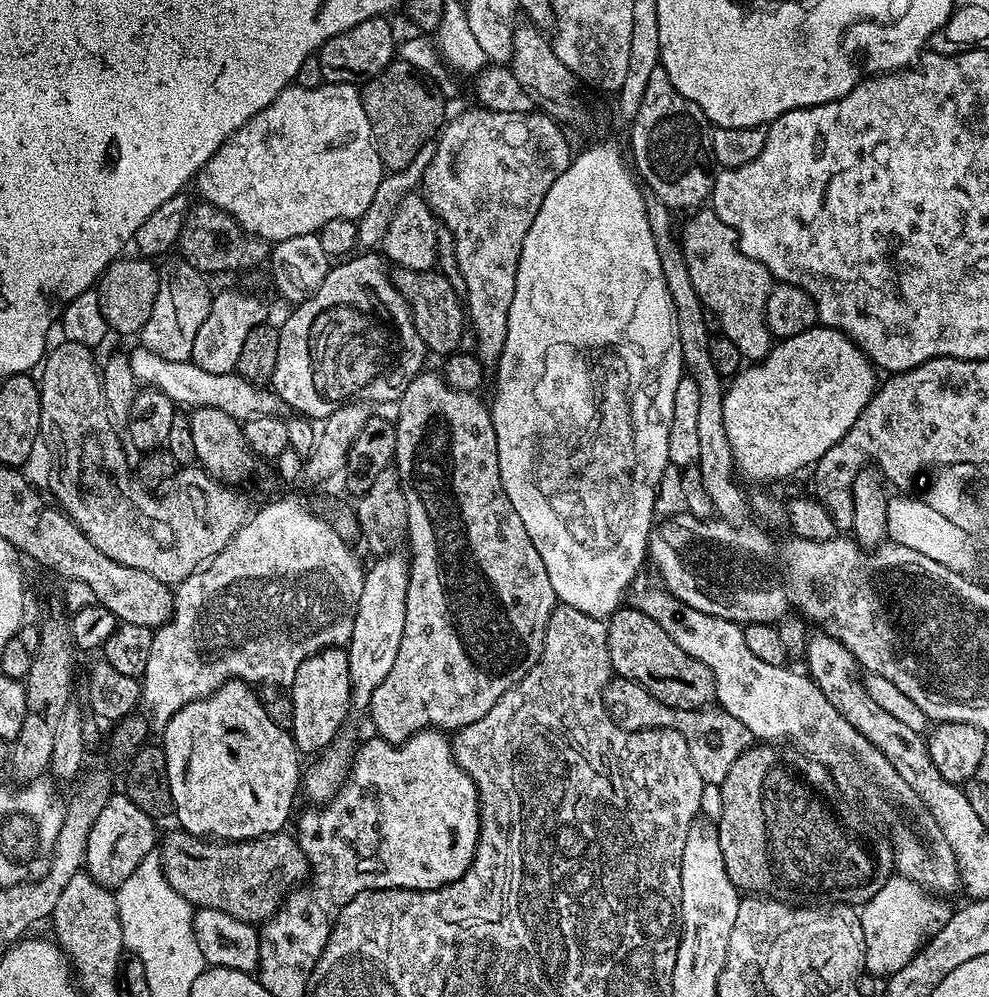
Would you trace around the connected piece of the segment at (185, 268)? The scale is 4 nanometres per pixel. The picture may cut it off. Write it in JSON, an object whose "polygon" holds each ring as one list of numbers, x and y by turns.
{"polygon":[[177,262,168,273,163,273,154,310,146,326,138,333,139,339,144,339,141,340,143,347,170,362,191,360,194,338,197,337,202,322,206,322,206,316,210,314,214,295,213,289,208,289,204,280,207,280,205,273,183,262]]}

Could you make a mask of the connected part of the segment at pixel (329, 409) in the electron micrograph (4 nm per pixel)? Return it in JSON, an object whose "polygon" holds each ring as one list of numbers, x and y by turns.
{"polygon":[[353,255,351,258,329,267,326,278,322,282,322,286,318,286,316,293,308,300,305,300,303,304,293,307,291,309,292,313,285,318,284,324,279,325,278,362,274,366,274,374,270,381,271,387,284,399,285,405,289,409,293,408,291,410,293,413,305,418,311,418,316,422,323,421,324,417,330,415,334,410,338,410,344,404,355,401,359,397,356,396,359,392,365,392,372,400,399,401,402,395,401,390,425,367,424,356,426,357,426,349,412,321,412,311,409,310,408,303,404,301,399,290,393,286,389,269,384,269,385,261,379,255,377,255,378,257,358,255]]}

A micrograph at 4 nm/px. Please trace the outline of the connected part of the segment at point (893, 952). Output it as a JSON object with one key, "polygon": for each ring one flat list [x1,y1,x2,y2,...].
{"polygon":[[902,874,894,876,894,880,885,879,876,893,859,909,858,919,864,935,864,966,869,973,887,978,893,976,902,966,910,963,920,953,921,948,936,935,936,931,947,922,950,908,943,899,927,894,912,880]]}

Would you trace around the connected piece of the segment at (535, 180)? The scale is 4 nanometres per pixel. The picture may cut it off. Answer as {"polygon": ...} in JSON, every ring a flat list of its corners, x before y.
{"polygon":[[472,106,469,112,464,112,461,116,454,117,452,121,449,119,443,125,442,131,439,133,439,136,441,135,440,141,436,144,436,153,433,154,432,161,429,162,428,169,424,172,422,195,428,201,428,209,436,215,437,221,443,227,450,230,450,234,454,234,458,266,462,270,462,278,466,278,466,290,468,291,466,297,466,316,470,321,471,331,473,328,477,336,474,352,485,366,499,364,502,346,506,342,510,302,514,302,514,286,516,285,516,275,518,274,518,262,522,254,522,242,526,238,526,234,530,230,530,226,534,222,534,218,538,214,546,194,550,190,550,186,554,186,554,182,558,177,572,164,574,148,568,145,568,140,564,137,563,131,565,132,565,129,557,121,540,110,533,110,531,112,491,112,489,108]]}

